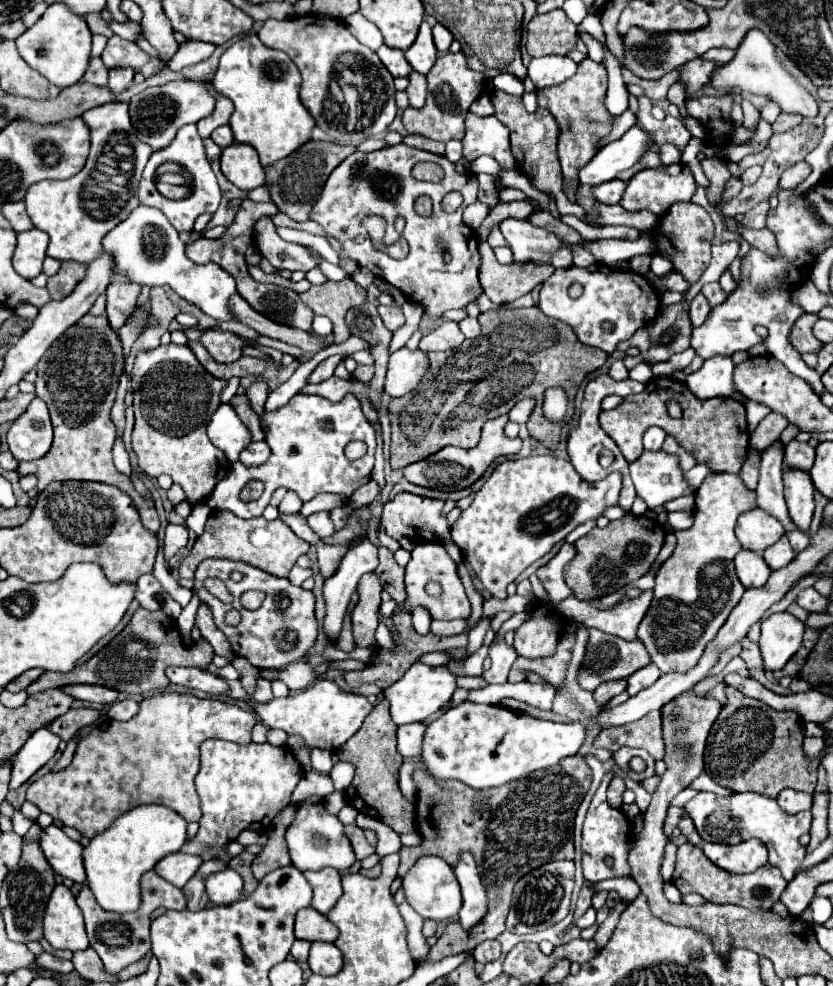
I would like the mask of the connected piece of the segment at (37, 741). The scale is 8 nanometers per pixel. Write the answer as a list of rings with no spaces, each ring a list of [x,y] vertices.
[[[48,727],[34,731],[34,735],[22,745],[22,749],[16,755],[16,761],[12,767],[10,789],[18,789],[42,765],[46,765],[58,751],[58,743],[60,743],[60,737],[48,731]]]

